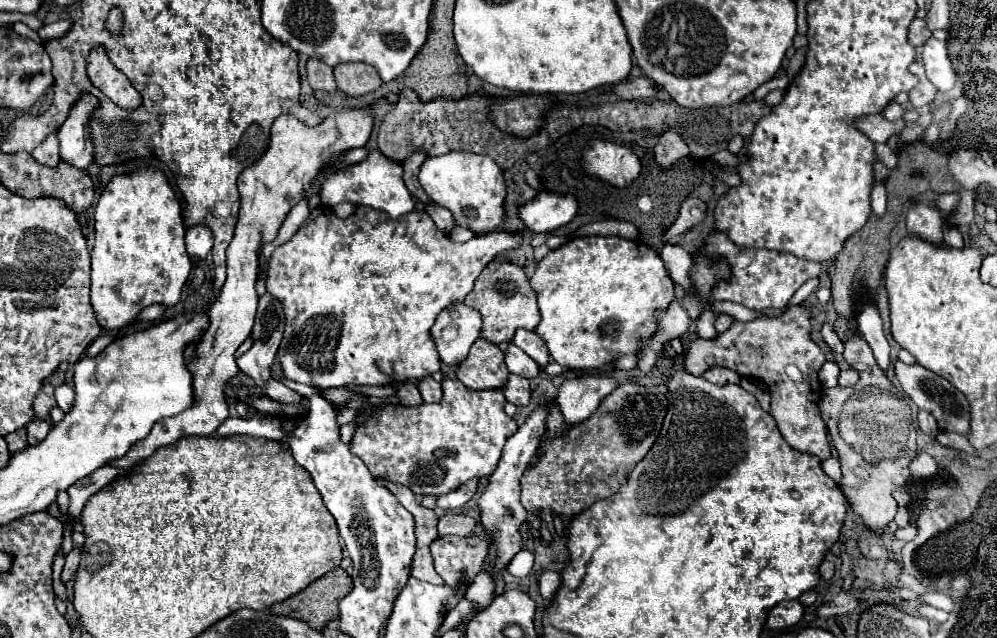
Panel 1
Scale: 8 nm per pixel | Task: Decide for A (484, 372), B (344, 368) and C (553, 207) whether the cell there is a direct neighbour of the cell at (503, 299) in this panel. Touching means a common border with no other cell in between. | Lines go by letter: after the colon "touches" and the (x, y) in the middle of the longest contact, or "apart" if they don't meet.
A: touches (488, 340)
B: touches (476, 277)
C: apart

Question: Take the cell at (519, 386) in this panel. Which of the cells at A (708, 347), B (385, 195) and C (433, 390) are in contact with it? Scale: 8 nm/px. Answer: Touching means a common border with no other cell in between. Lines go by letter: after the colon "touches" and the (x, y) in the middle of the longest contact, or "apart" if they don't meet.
A: apart
B: apart
C: apart

